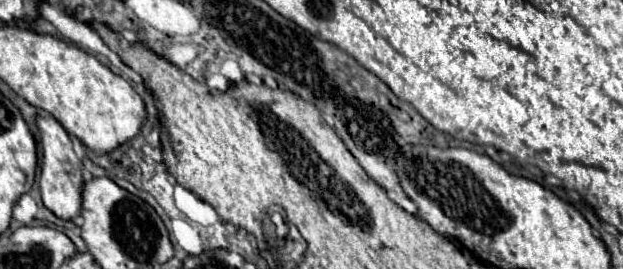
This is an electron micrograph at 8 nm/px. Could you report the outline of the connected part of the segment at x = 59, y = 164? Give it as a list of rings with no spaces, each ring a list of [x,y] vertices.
[[[37,115],[37,127],[41,133],[41,145],[43,145],[43,163],[41,163],[41,199],[43,205],[53,211],[59,219],[71,221],[77,215],[81,215],[81,203],[83,203],[83,175],[81,175],[81,161],[77,159],[71,139],[67,131],[51,117],[51,115]]]

